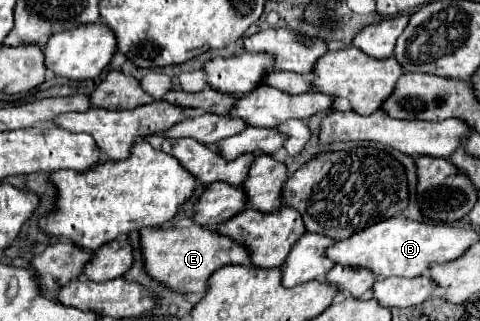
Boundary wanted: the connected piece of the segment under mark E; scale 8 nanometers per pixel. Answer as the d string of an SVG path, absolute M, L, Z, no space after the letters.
M192 225L184 229L142 229L140 247L146 273L160 285L180 293L202 293L208 283L208 275L224 265L246 265L248 251L242 245L218 235L212 229Z

